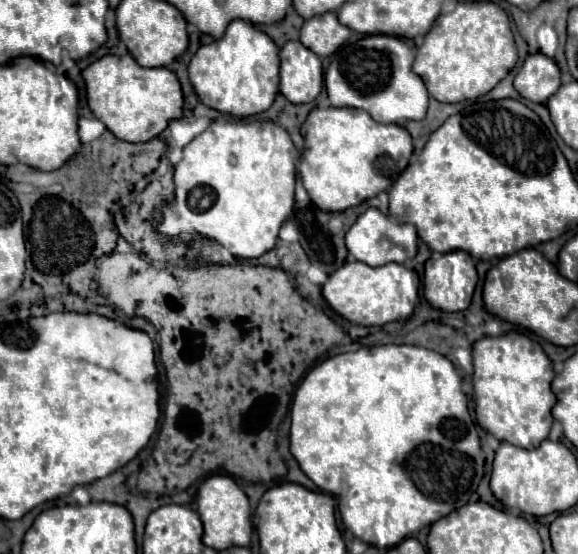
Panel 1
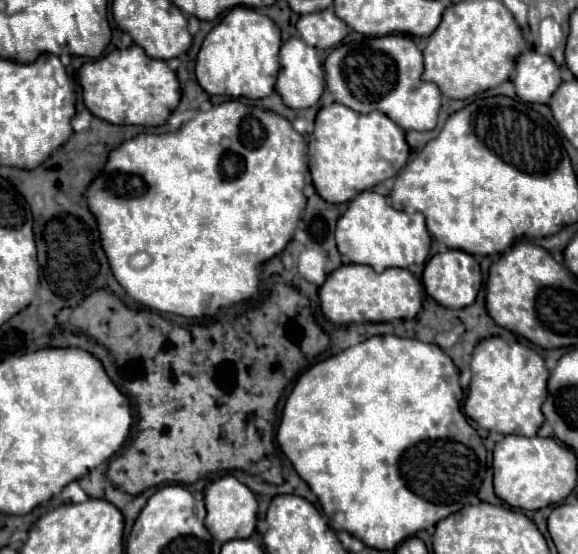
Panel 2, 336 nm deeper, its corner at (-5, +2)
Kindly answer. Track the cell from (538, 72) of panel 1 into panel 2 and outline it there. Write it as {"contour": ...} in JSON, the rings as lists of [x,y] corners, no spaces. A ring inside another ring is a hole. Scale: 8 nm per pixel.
{"contour":[[[529,50],[517,60],[513,84],[517,88],[517,96],[523,102],[549,104],[553,92],[561,84],[559,68],[551,56]]]}

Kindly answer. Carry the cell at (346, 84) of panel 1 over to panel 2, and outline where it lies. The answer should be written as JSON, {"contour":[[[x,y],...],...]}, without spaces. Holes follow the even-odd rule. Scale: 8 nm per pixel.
{"contour":[[[403,34],[341,44],[325,60],[325,82],[335,102],[363,114],[379,110],[403,130],[433,130],[437,126],[441,92],[435,84],[421,82],[421,72],[421,50]]]}

